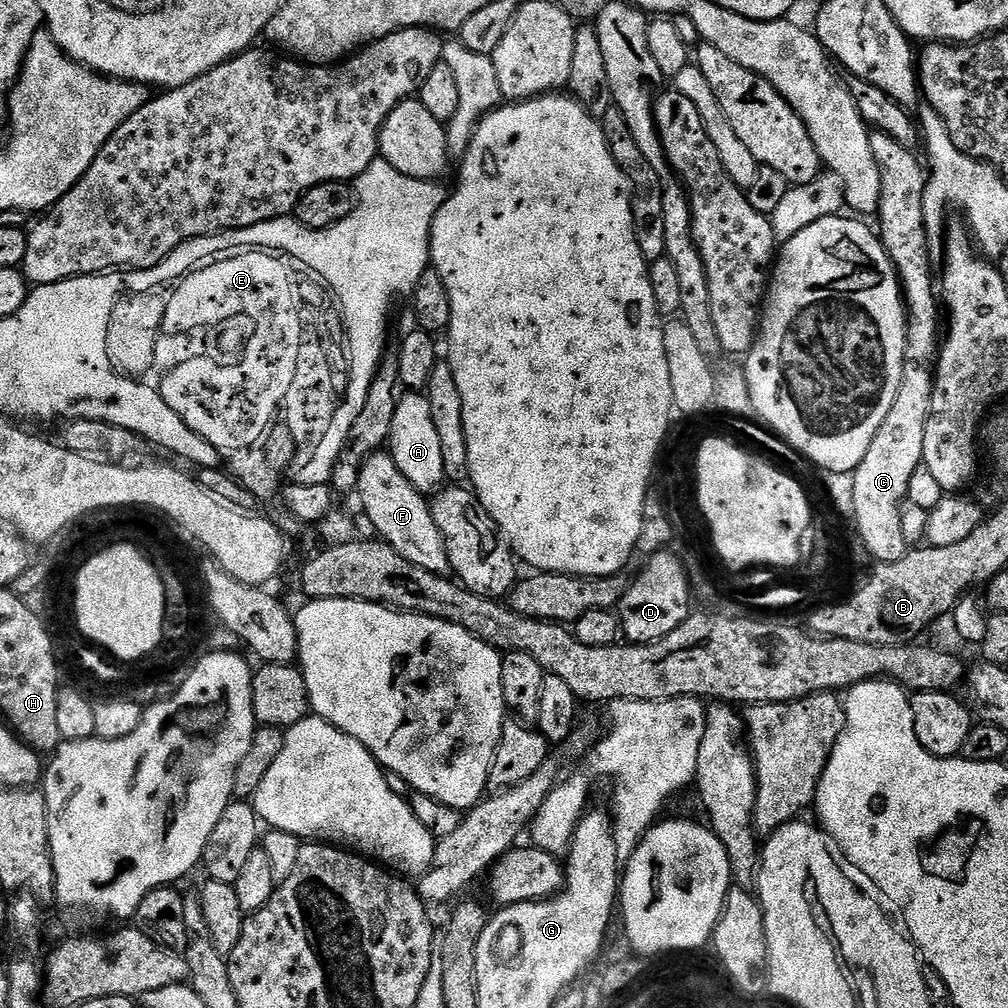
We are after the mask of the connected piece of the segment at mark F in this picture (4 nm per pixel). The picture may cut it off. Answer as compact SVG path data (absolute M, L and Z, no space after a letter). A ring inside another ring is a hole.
M387 451L376 452L368 459L362 468L356 492L364 507L363 515L368 516L372 523L371 531L384 543L398 550L406 562L414 562L414 566L422 566L422 570L437 572L439 576L448 576L452 572L442 530L438 530L438 522L434 522L432 517L429 497L410 486L402 470L394 466L394 458Z

